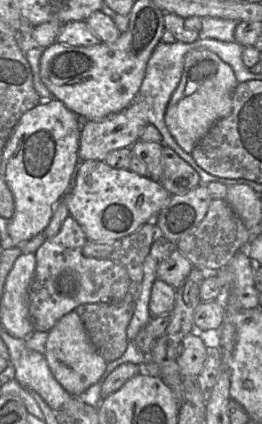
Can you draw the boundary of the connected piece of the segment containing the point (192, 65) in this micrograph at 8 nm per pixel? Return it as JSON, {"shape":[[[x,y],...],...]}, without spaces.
{"shape":[[[193,49],[185,55],[180,82],[167,105],[164,120],[176,143],[191,154],[196,144],[220,119],[233,110],[232,95],[238,81],[230,65],[215,53],[205,49]]]}

